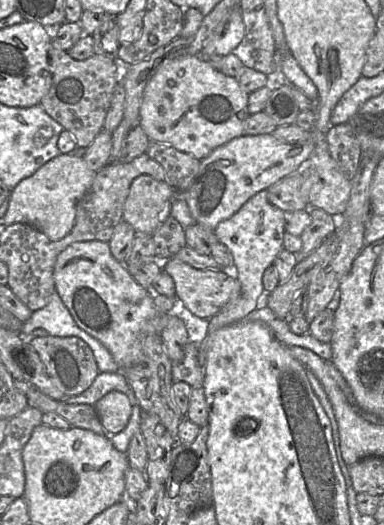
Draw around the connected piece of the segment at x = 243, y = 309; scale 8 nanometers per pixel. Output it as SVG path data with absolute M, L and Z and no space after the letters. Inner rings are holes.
M266 189L251 197L234 215L221 221L213 231L218 241L224 244L233 256L233 274L240 282L241 290L237 298L229 301L208 322L206 335L198 344L198 363L203 369L206 366L212 334L223 327L247 320L248 314L257 308L258 299L262 300L267 294L263 287L263 274L284 249L285 213L270 203Z

